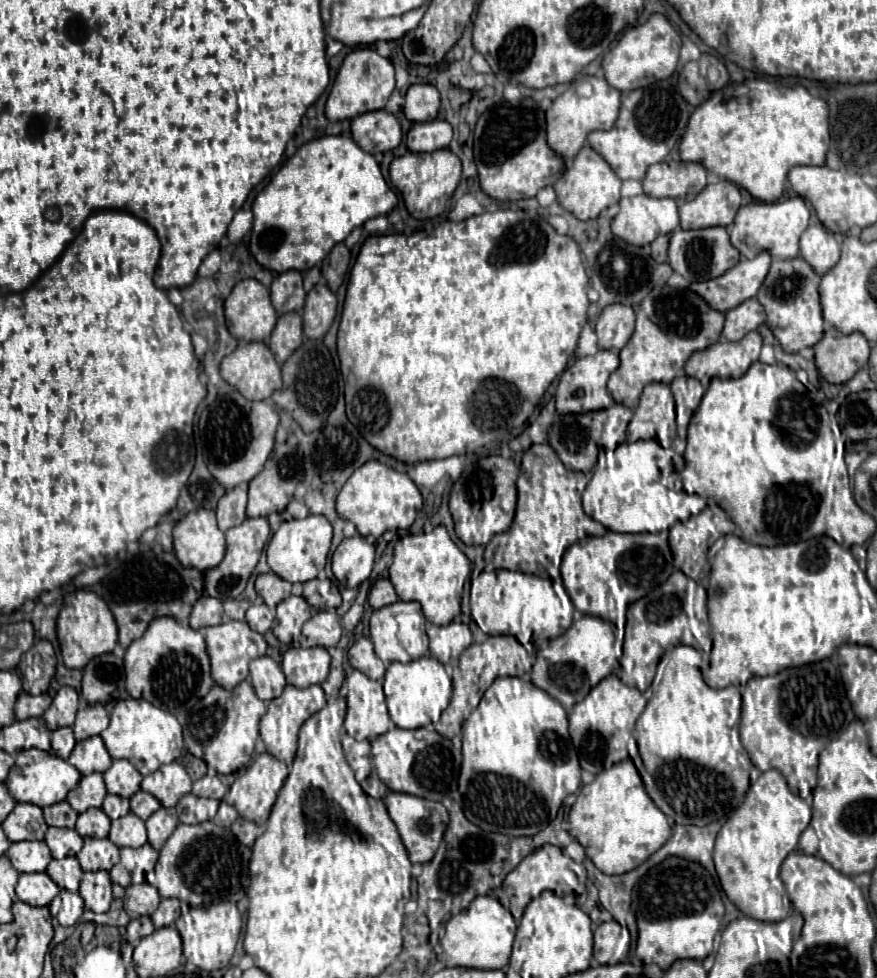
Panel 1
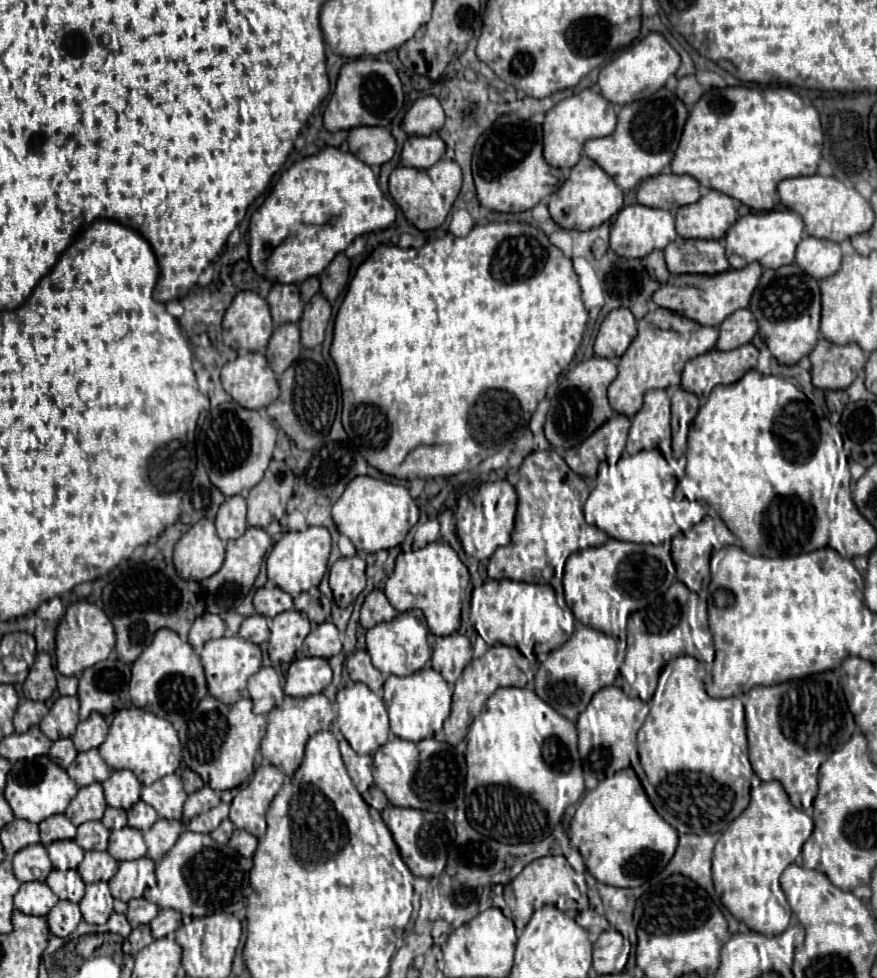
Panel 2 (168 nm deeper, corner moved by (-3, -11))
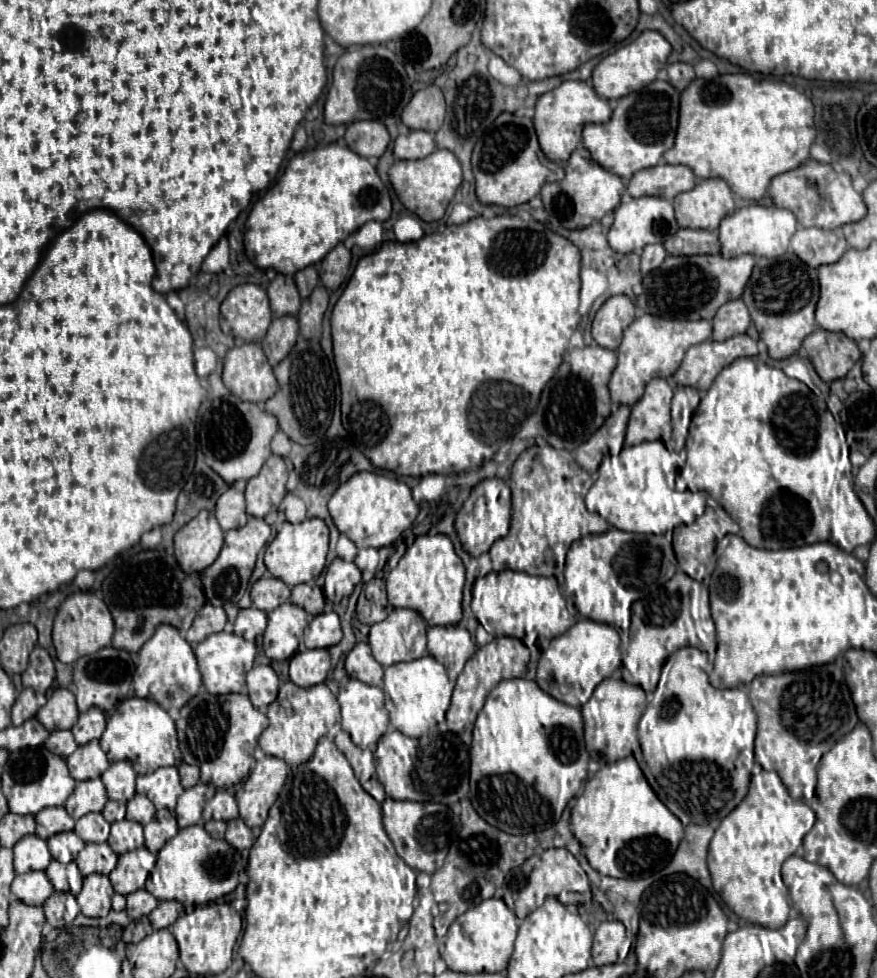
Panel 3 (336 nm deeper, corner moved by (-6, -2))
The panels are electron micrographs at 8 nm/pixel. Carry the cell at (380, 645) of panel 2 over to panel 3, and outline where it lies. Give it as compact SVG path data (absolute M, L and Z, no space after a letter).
M394 609L384 621L374 623L370 627L370 647L374 659L382 665L388 667L392 663L402 663L402 661L412 661L422 655L426 655L426 643L414 643L412 651L408 653L408 647L404 645L402 639L402 629L404 629L404 615L408 609Z

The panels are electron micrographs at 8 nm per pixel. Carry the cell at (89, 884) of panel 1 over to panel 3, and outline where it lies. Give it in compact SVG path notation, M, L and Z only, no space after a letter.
M88 875L76 899L86 917L106 917L112 909L112 895L114 889L106 875Z

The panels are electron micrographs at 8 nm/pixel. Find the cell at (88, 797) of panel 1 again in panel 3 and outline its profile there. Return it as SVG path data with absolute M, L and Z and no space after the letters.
M90 779L90 781L80 781L76 785L74 793L68 797L64 807L74 819L80 819L86 813L102 811L106 801L108 801L108 795L102 779Z

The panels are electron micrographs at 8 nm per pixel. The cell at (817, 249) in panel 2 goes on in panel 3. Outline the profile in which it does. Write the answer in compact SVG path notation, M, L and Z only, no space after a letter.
M800 227L794 233L790 247L806 265L818 269L820 265L836 263L844 255L848 243L840 229L828 231L820 227Z

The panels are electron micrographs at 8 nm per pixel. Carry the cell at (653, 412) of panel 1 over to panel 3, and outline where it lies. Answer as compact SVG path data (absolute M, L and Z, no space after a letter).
M652 379L646 385L644 397L632 407L626 443L638 445L642 441L670 439L670 401L672 389L666 379Z

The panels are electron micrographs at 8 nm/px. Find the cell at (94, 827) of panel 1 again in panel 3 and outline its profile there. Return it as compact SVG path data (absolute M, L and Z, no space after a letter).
M88 813L76 821L74 833L86 843L104 843L110 833L110 823L102 813Z

